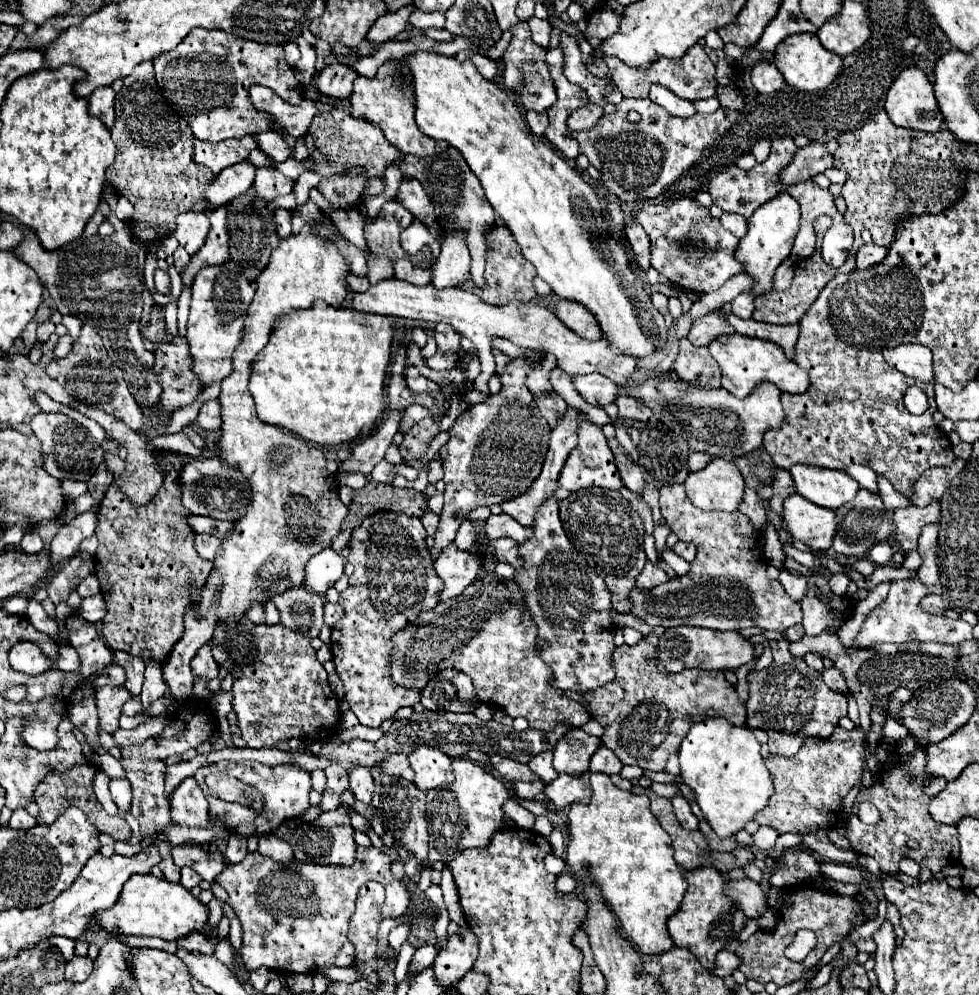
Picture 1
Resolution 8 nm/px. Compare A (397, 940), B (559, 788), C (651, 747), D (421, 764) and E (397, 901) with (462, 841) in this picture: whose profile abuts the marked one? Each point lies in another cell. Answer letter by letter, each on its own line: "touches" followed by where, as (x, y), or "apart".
A: apart
B: apart
C: apart
D: touches (450, 784)
E: apart

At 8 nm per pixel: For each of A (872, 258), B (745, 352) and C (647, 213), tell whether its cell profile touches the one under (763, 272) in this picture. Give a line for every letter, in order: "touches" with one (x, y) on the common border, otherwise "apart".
A: apart
B: apart
C: touches (736, 258)

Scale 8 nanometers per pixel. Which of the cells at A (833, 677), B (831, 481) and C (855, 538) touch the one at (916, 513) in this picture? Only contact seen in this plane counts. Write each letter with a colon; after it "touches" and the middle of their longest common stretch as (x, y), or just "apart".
A: apart
B: apart
C: touches (892, 524)

